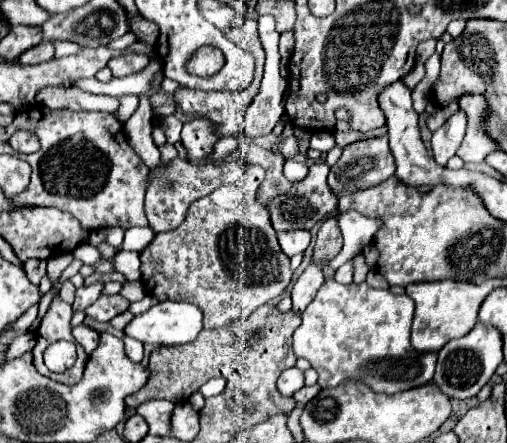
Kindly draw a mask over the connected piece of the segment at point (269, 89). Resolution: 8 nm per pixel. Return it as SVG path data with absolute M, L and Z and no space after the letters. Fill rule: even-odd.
M260 16L258 18L258 34L260 34L262 46L266 50L266 68L264 68L264 78L262 78L262 84L260 84L260 92L254 96L254 100L250 102L250 106L246 110L246 120L244 120L244 130L242 130L246 138L264 136L264 134L273 131L279 118L284 114L286 94L288 94L288 80L278 70L278 62L280 62L278 36L280 34L274 28L274 18L272 16Z

